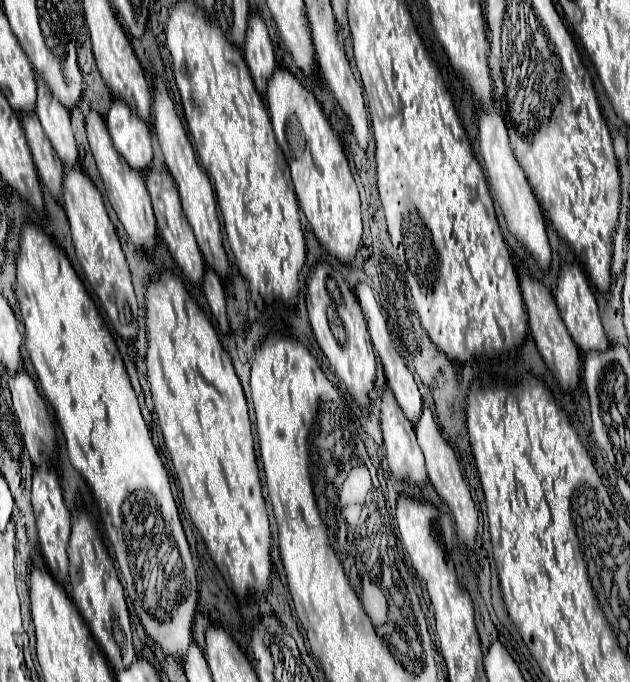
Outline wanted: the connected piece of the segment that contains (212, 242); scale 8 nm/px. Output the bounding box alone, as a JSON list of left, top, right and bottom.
[154,80,228,278]

